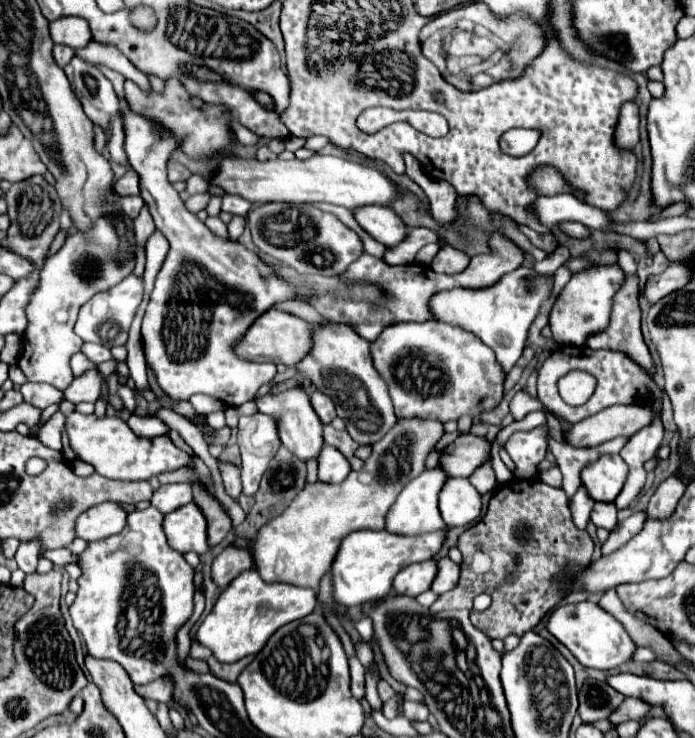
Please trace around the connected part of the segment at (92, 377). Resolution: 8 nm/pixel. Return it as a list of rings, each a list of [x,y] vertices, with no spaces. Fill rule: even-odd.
[[[98,368],[86,370],[82,376],[74,378],[74,382],[64,390],[64,398],[72,404],[80,402],[96,402],[102,390],[102,374]]]

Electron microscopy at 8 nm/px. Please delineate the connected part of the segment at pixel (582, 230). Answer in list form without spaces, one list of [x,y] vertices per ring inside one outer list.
[[[564,222],[564,224],[558,224],[560,226],[560,230],[562,232],[566,232],[566,234],[570,234],[570,236],[574,236],[574,238],[586,238],[588,236],[588,230],[586,230],[586,226],[582,226],[582,224],[576,224],[576,222]]]

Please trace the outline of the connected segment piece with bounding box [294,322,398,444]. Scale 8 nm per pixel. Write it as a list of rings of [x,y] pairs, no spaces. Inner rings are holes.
[[[342,322],[312,326],[312,350],[294,366],[294,370],[320,392],[334,398],[332,402],[336,404],[336,412],[340,418],[344,418],[346,430],[356,442],[374,444],[396,424],[398,418],[388,396],[388,386],[372,366],[370,342],[362,338],[354,326]],[[358,390],[366,390],[366,402],[358,400]]]

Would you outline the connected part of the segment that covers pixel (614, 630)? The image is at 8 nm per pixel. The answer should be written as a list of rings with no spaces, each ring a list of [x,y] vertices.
[[[590,600],[556,606],[548,616],[546,628],[556,640],[560,640],[574,654],[574,658],[582,666],[588,666],[588,668],[598,668],[598,670],[616,668],[628,662],[636,648],[636,644],[632,642],[624,626],[612,614],[608,614],[606,610],[602,610],[598,604]]]

